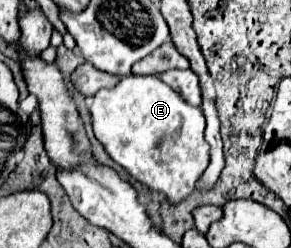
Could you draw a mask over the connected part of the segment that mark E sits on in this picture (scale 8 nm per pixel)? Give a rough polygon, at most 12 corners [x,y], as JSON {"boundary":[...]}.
{"boundary":[[154,75],[90,103],[96,139],[174,205],[210,163],[204,115]]}

